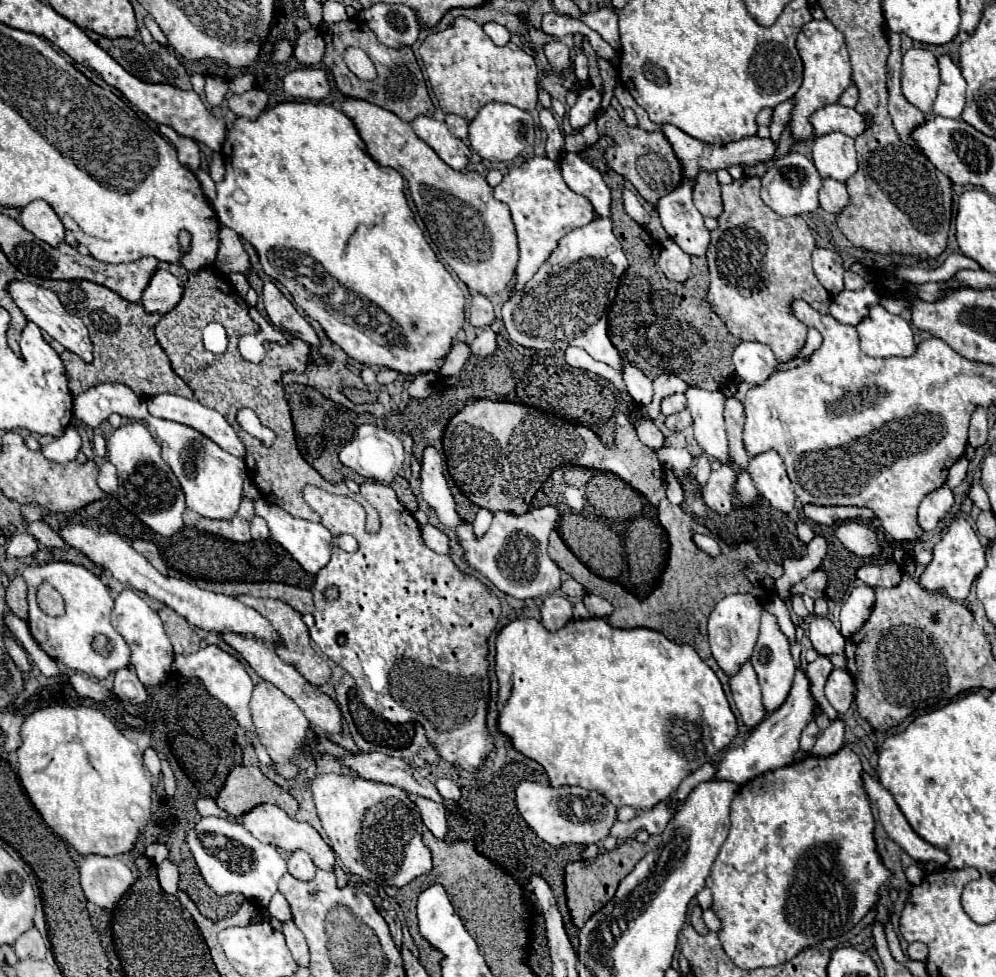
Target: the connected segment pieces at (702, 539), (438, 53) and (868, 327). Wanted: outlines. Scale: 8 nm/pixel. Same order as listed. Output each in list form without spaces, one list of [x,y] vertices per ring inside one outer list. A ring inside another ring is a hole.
[[[695,535],[695,545],[699,545],[699,549],[703,549],[709,555],[719,555],[719,547],[717,547],[715,539],[711,539],[707,535]]]
[[[457,17],[445,31],[431,33],[421,43],[419,53],[443,113],[455,113],[471,121],[491,101],[511,103],[525,111],[537,107],[537,57],[511,41],[503,47],[495,45],[481,25],[467,17]]]
[[[881,303],[873,305],[855,329],[861,339],[861,351],[869,357],[909,357],[915,351],[911,325],[889,313]]]

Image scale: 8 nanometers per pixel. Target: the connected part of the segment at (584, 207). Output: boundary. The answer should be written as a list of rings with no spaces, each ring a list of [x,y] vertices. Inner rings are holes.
[[[539,155],[525,161],[521,167],[513,167],[495,187],[495,199],[509,207],[519,237],[517,285],[513,287],[513,291],[519,291],[537,273],[541,263],[547,261],[563,235],[591,223],[593,219],[593,207],[583,195],[573,193],[565,185],[559,165]]]

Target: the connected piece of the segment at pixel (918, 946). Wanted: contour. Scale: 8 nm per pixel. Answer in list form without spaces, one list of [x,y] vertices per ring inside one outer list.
[[[911,943],[909,949],[907,949],[907,955],[911,959],[917,959],[917,961],[925,961],[927,959],[927,953],[929,953],[929,949],[927,949],[925,943]]]

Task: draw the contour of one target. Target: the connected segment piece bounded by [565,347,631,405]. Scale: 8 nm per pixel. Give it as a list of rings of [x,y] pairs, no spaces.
[[[569,347],[569,349],[565,351],[565,361],[567,361],[571,367],[575,367],[575,369],[585,369],[585,371],[591,371],[591,373],[597,373],[597,375],[609,379],[609,381],[615,383],[615,387],[623,393],[623,399],[631,405],[631,397],[629,397],[627,389],[623,389],[623,379],[619,377],[619,373],[617,373],[613,367],[609,367],[609,365],[605,365],[605,363],[601,363],[601,361],[595,361],[587,351],[583,351],[583,349],[579,349],[579,347]]]

